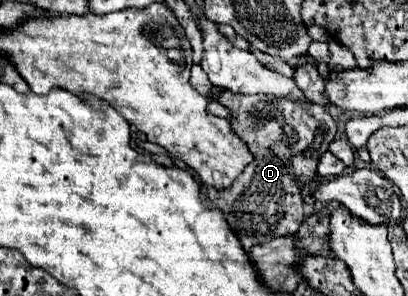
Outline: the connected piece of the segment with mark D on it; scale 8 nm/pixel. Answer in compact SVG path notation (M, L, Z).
M220 91L216 101L230 109L232 119L228 121L232 131L248 145L252 161L228 189L214 189L200 183L200 193L222 211L246 251L258 243L294 235L304 219L302 185L316 179L316 163L338 131L332 115L322 105L310 103L310 107L298 107L286 99L268 95L242 97Z

